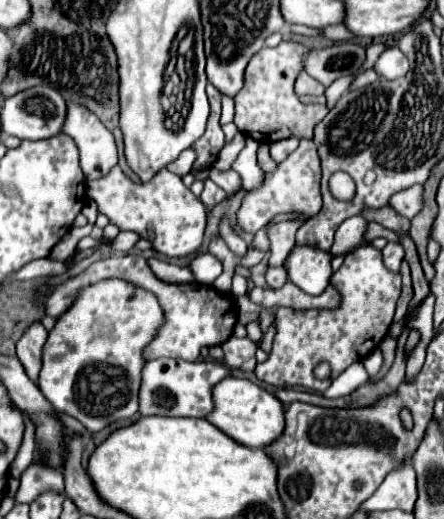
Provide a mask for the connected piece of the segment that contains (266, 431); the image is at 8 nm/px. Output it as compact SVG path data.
M225 378L225 382L219 382L217 390L213 390L215 396L215 410L209 414L209 422L217 424L221 432L231 436L243 446L249 448L267 448L271 442L275 442L283 430L285 430L285 406L277 400L271 392L257 386L251 380L245 378Z

